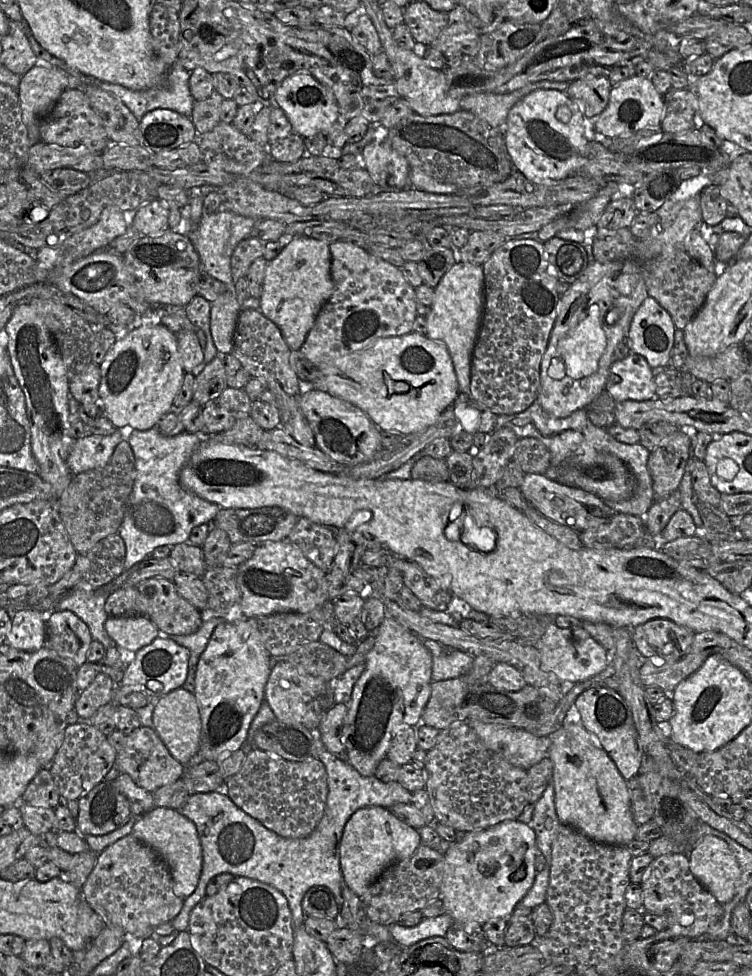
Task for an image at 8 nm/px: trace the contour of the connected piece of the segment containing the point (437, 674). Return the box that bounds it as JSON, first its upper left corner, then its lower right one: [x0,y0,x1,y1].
[423,639,473,681]

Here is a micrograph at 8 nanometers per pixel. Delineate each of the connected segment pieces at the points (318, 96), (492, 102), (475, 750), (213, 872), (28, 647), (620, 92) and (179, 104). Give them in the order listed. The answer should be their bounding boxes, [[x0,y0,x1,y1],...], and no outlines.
[[275,72,340,138],[460,80,569,129],[424,720,529,832],[170,728,412,932],[6,609,46,652],[594,75,664,139],[87,61,195,120]]

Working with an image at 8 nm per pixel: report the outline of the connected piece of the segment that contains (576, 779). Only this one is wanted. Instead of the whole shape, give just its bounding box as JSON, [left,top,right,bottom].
[547,705,638,846]

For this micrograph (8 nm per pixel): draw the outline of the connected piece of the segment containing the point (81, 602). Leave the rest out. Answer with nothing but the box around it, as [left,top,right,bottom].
[56,579,116,649]

